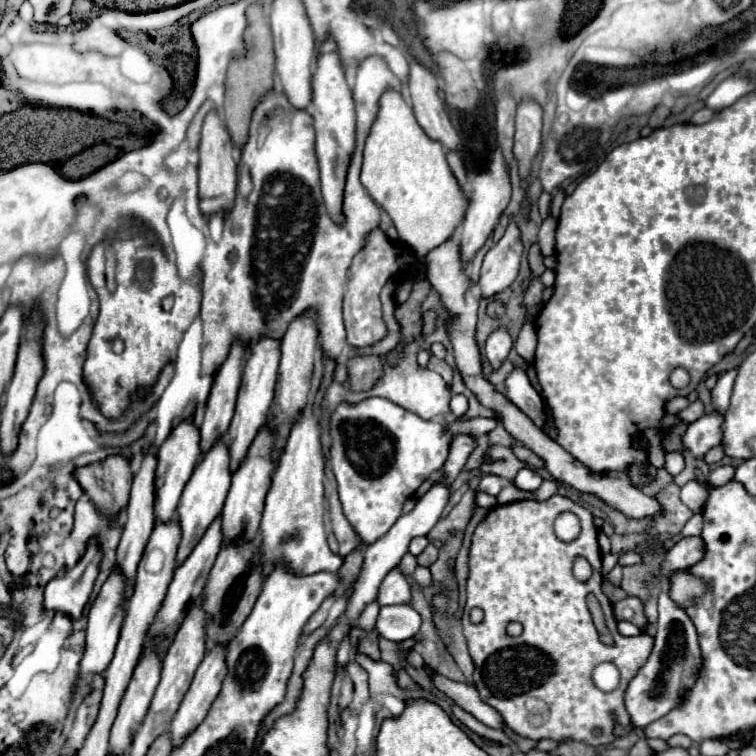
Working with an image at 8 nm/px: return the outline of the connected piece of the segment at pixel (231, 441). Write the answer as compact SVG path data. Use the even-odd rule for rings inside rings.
M262 339L250 347L250 355L248 355L246 365L244 365L242 385L238 391L236 413L234 413L234 419L232 419L230 429L226 433L226 445L230 451L232 473L240 467L240 463L244 461L244 457L248 453L248 447L252 445L254 437L258 435L258 431L262 429L262 425L268 419L272 397L274 397L274 385L276 385L276 377L278 377L278 363L280 363L280 341Z

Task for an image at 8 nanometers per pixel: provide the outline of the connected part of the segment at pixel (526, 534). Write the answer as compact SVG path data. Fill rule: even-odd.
M552 495L548 501L516 501L508 505L496 505L488 511L488 515L478 523L476 531L472 533L472 545L470 545L470 559L468 559L468 579L466 579L466 609L462 615L462 627L464 637L468 641L468 651L474 659L476 671L474 671L474 685L480 693L480 699L494 707L504 723L516 731L522 737L540 741L540 739L552 739L556 743L562 743L564 739L582 741L592 747L608 745L616 739L614 725L630 725L630 715L624 707L624 691L630 683L630 679L638 673L638 669L646 663L654 639L650 635L636 635L636 637L624 637L616 629L616 619L612 613L612 603L602 593L602 555L596 539L598 531L594 527L594 517L588 509L582 505L562 497ZM562 511L572 511L582 521L580 537L572 543L562 543L554 535L554 519ZM582 555L590 561L594 573L586 583L580 583L572 575L572 563L574 559ZM594 593L600 599L604 621L608 631L614 637L614 645L608 647L598 639L598 631L592 623L592 615L586 605L586 595ZM480 607L484 611L484 621L478 625L472 625L468 619L470 609ZM510 621L522 623L524 631L520 637L508 637L506 625ZM602 661L614 661L614 665L620 669L620 687L612 693L604 693L594 687L592 683L592 669ZM600 727L602 735L594 735L592 729Z

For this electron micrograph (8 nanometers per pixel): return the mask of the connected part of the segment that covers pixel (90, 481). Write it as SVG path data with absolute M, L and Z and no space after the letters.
M112 455L102 463L78 469L76 479L84 487L98 513L118 517L128 505L132 473L126 459Z

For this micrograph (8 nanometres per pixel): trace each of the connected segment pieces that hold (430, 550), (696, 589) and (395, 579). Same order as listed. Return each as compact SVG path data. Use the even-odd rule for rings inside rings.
M430 543L420 555L418 555L418 565L424 565L424 567L430 567L438 557L438 549L434 547L434 543Z
M690 571L672 573L670 577L670 597L684 609L690 605L694 597L704 593L704 581L698 577L692 577Z
M392 569L378 591L378 601L380 605L394 605L394 603L410 603L412 601L412 591L410 585L404 581L402 573L398 569Z

